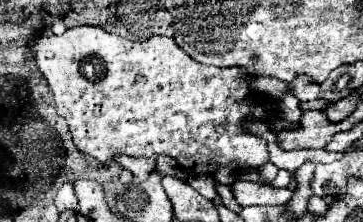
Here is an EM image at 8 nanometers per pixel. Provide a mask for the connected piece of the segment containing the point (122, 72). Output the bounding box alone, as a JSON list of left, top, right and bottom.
[31,27,279,173]

